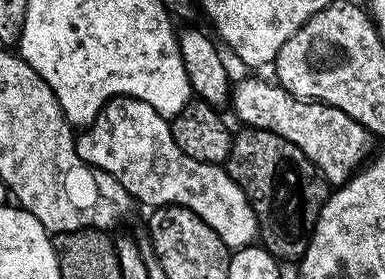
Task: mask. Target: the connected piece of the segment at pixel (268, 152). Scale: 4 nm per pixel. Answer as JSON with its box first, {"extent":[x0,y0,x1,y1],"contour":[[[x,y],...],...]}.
{"extent":[226,127,330,261],"contour":[[[244,127],[237,130],[232,136],[232,152],[228,155],[226,170],[229,177],[242,188],[250,205],[256,214],[258,239],[262,246],[277,261],[293,259],[299,261],[304,258],[306,249],[312,240],[312,234],[316,232],[316,222],[320,216],[320,210],[330,194],[330,184],[326,182],[319,169],[286,137],[278,137],[278,133],[258,129],[257,127]]]}

